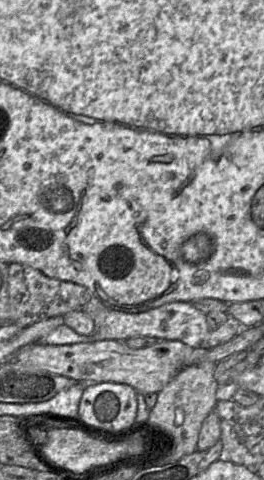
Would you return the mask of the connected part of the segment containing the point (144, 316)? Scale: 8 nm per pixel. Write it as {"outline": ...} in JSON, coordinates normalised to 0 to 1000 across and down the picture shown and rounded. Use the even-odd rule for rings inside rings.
{"outline":[[[648,629],[545,650],[462,650],[409,642],[405,646],[379,646],[352,669],[360,683],[341,698],[295,696],[254,677],[235,675],[144,713],[182,719],[242,719],[386,708],[473,710],[504,702],[568,700],[595,708],[674,708],[739,727],[761,721],[795,690],[780,654],[746,646],[712,629]]]}

